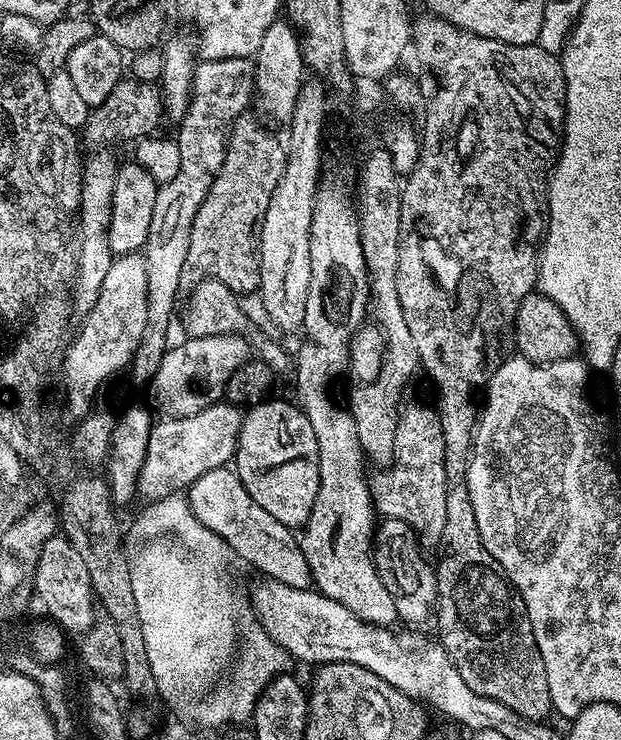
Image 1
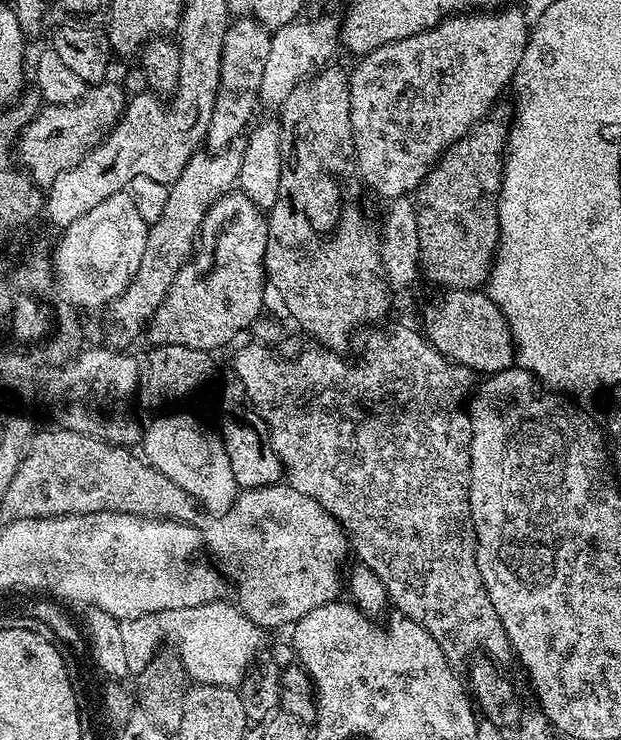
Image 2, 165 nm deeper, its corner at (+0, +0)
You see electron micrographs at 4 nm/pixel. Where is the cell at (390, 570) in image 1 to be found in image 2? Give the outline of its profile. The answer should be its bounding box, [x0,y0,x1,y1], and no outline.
[198,482,350,630]

